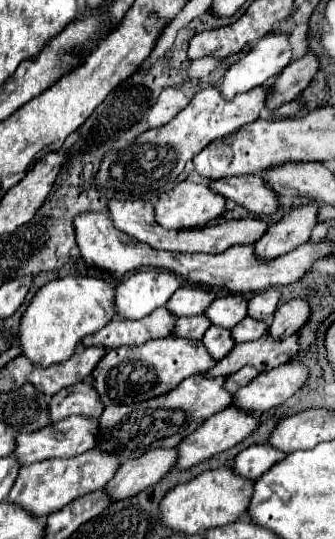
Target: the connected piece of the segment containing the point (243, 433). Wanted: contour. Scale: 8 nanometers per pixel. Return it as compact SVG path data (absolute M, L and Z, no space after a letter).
M230 406L230 408L210 416L210 420L206 420L194 434L190 434L186 440L182 440L178 444L180 456L178 456L176 470L186 470L194 464L200 464L202 460L212 458L218 452L224 452L224 450L236 446L238 442L248 438L258 428L258 424L260 424L260 418L256 418L252 412L242 412L242 408L238 408L238 406Z

